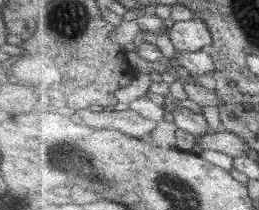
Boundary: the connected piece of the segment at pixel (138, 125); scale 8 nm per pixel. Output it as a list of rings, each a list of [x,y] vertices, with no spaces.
[[[131,109],[99,112],[99,114],[87,112],[83,115],[83,118],[87,119],[87,124],[91,124],[95,128],[120,130],[130,137],[144,140],[150,138],[152,132],[157,128],[155,122]]]

